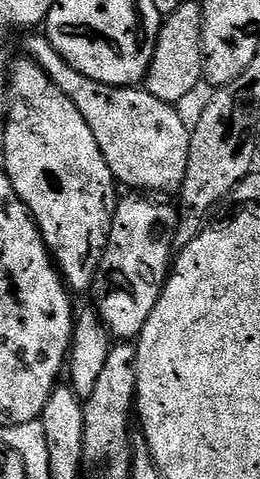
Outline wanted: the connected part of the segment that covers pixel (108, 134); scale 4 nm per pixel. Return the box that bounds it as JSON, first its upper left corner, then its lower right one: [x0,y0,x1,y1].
[24,31,190,195]

